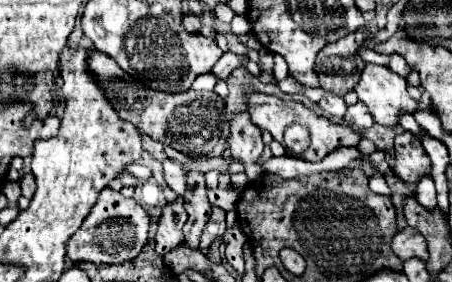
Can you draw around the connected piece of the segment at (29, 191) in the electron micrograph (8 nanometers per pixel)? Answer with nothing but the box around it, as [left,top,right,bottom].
[19,173,37,199]

